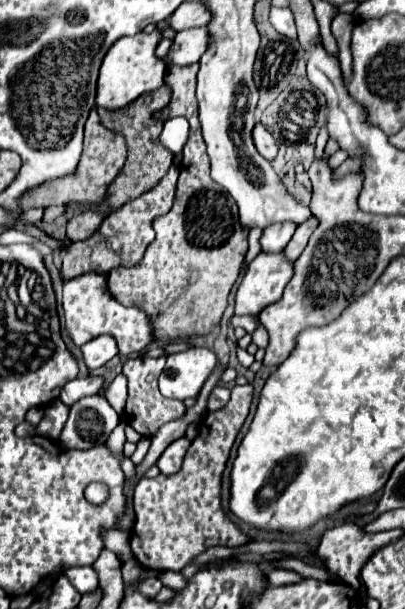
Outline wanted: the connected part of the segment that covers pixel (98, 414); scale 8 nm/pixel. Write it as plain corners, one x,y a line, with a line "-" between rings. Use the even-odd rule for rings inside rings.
87,396
71,406
69,420
59,436
67,448
87,450
103,444
119,424
119,414
111,408
105,396

